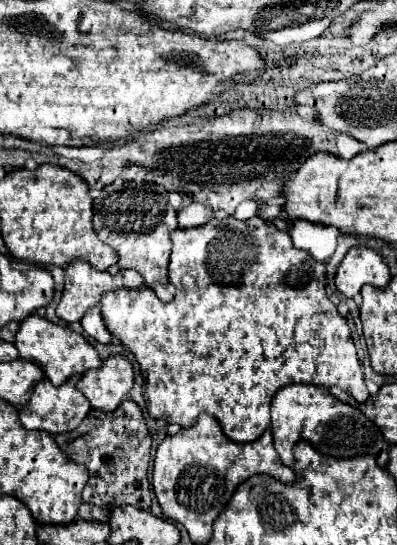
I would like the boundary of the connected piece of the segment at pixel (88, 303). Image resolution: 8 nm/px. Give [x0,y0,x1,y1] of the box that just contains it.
[56,260,128,322]

